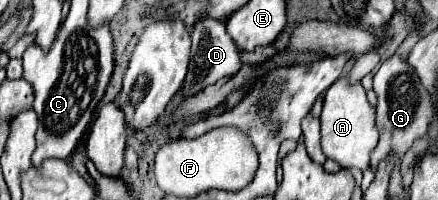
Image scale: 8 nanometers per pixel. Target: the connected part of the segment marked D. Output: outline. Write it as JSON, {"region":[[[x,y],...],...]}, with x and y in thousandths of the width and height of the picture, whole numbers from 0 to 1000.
{"region":[[[459,90],[445,110],[441,160],[436,160],[436,290],[432,290],[432,360],[418,420],[418,470],[441,480],[459,460],[463,440],[495,420],[505,390],[532,390],[550,350],[550,300],[546,300],[546,240],[537,200],[518,170],[514,100],[491,100],[491,90]]]}

